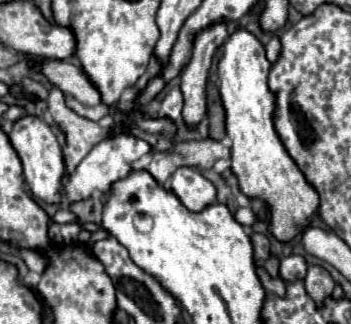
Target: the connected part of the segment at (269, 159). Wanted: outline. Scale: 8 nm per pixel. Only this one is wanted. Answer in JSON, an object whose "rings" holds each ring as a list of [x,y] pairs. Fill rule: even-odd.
{"rings":[[[237,29],[221,47],[219,59],[219,91],[225,107],[225,121],[229,127],[231,145],[231,171],[237,177],[237,185],[243,195],[249,199],[261,199],[269,207],[269,233],[281,241],[293,241],[319,209],[319,193],[307,185],[303,173],[291,155],[283,147],[281,139],[273,127],[273,109],[275,97],[267,87],[267,73],[271,63],[265,57],[265,47],[247,33],[245,29]]]}

